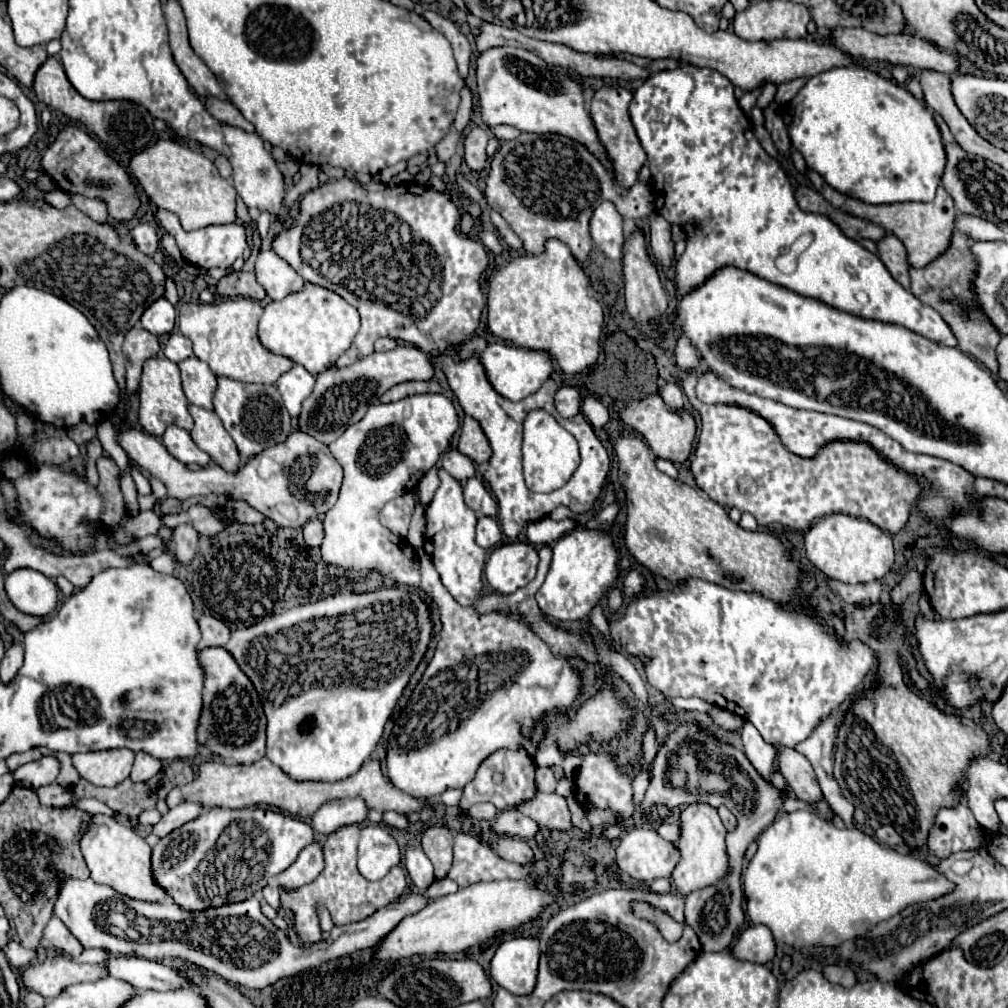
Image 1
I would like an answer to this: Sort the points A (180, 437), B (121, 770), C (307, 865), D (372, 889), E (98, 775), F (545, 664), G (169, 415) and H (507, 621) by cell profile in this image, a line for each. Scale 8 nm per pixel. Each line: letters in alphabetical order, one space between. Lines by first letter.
A
B E
C
D
F H
G

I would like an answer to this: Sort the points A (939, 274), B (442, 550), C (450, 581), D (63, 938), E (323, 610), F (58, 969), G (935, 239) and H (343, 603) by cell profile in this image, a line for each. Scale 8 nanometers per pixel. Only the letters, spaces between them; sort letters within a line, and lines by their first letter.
A
B C
D
E H
F
G

